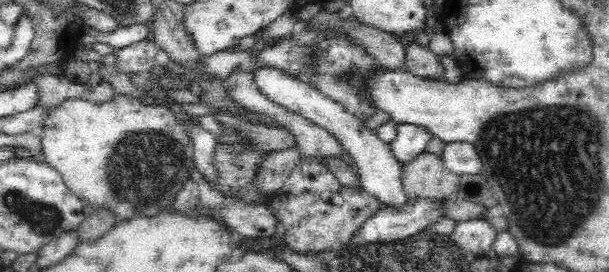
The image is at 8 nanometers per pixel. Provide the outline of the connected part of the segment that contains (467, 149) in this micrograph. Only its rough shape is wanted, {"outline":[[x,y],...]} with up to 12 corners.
{"outline":[[468,142],[445,144],[448,170],[482,172],[480,156]]}

